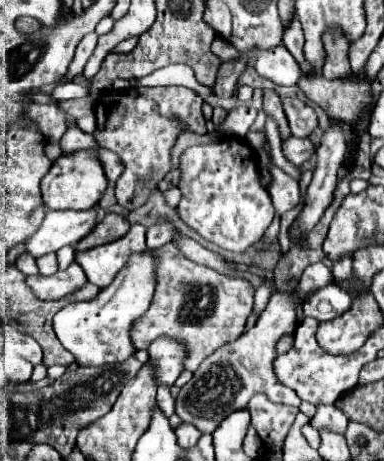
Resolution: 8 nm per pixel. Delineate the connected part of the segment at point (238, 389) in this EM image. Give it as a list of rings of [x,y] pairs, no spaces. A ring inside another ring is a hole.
[[[313,263],[303,271],[301,281],[293,291],[289,293],[275,291],[255,327],[251,327],[239,339],[223,345],[213,355],[209,355],[205,363],[201,363],[201,367],[193,373],[193,379],[185,387],[181,387],[175,403],[175,413],[181,417],[181,421],[193,423],[201,433],[213,433],[215,425],[219,425],[225,417],[229,417],[231,411],[243,409],[249,403],[249,397],[255,393],[267,393],[267,397],[273,403],[299,407],[301,401],[297,393],[275,379],[271,363],[277,355],[275,343],[279,341],[281,335],[293,331],[297,321],[297,309],[309,299],[309,295],[331,283],[335,283],[335,277],[329,271],[329,267],[323,263]],[[235,347],[243,347],[243,351],[237,353]]]

